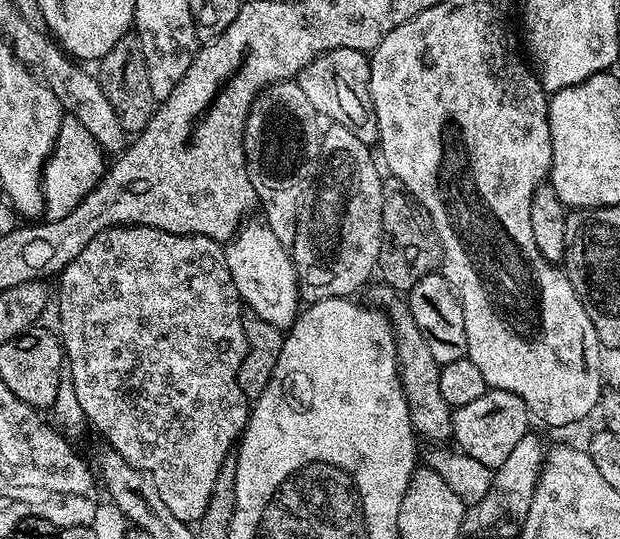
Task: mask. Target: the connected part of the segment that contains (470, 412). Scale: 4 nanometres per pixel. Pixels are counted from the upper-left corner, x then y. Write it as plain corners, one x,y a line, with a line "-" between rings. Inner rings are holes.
492,388
481,394
481,398
469,402
469,406
461,406
452,411
451,434
458,451
469,458
477,458
477,462
481,462
486,468
498,470
505,458
509,458
513,446
517,446
517,442
528,435
527,420
529,421
527,407
525,402
521,402
521,398
517,398
517,394

